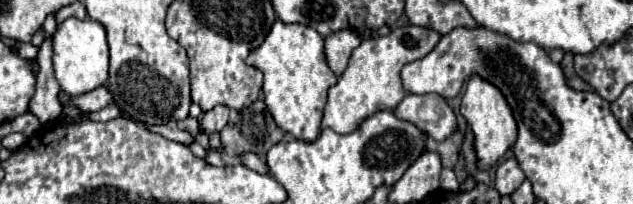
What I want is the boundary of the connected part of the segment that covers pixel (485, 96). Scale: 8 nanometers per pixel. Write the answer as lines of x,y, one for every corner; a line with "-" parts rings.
472,77
466,85
466,93
460,103
460,113
464,115
468,127
474,133
474,151
476,151
476,159
478,159
476,167
482,171
494,167
498,163
498,159
504,157
504,153
516,143
516,135
518,135
516,121
514,121
514,115
506,103
506,99
490,83
484,83
482,79

